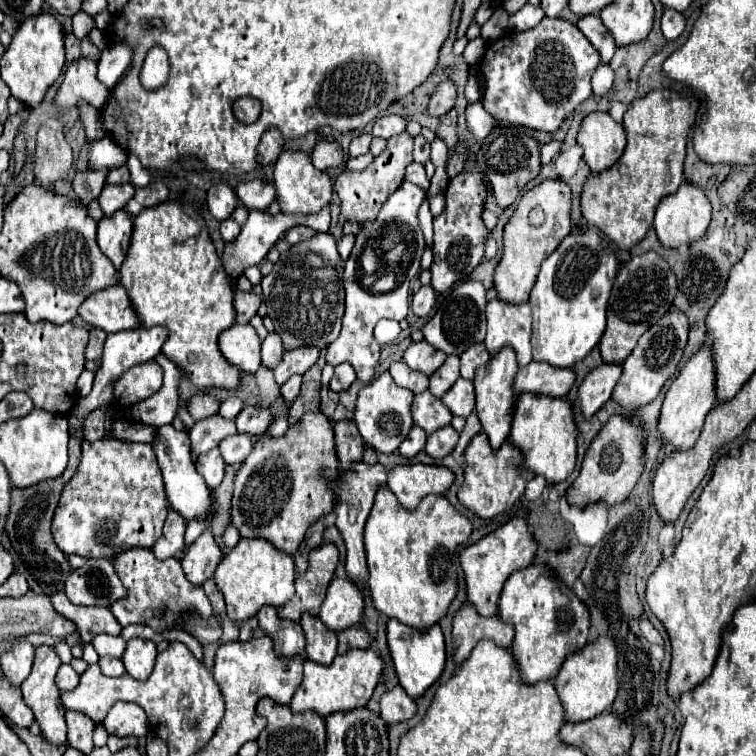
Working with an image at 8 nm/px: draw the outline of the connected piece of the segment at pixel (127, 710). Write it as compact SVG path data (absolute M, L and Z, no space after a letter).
M118 701L102 721L106 727L108 735L118 735L118 737L146 737L148 735L148 717L140 705Z

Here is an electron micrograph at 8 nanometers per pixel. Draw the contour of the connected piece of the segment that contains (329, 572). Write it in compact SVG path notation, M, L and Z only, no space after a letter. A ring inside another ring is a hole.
M324 543L308 555L308 571L296 579L296 597L278 609L280 619L298 623L302 613L318 615L326 587L334 575L338 563L338 549L332 543Z

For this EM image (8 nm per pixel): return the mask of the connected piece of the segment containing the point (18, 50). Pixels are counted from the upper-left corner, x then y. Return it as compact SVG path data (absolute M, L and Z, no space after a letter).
M38 13L26 17L16 29L12 43L2 57L2 79L10 87L10 93L26 107L36 107L46 89L58 79L64 67L64 33L58 19L52 13Z

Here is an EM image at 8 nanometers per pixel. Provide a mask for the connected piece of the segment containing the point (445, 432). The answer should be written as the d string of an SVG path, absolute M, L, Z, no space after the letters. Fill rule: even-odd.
M446 425L446 427L442 427L442 429L438 429L438 431L428 435L424 451L430 457L442 459L442 457L446 457L456 447L456 441L458 441L458 433L450 425Z

